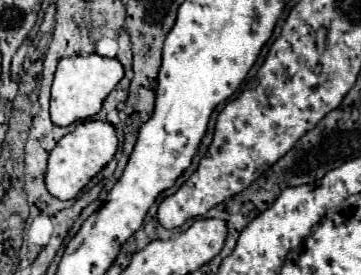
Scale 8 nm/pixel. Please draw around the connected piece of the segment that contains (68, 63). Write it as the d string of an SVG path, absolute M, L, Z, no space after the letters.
M98 54L70 56L62 58L52 84L50 114L56 126L70 126L76 120L96 116L102 108L104 98L114 90L114 86L124 78L124 68L116 58L104 58Z

